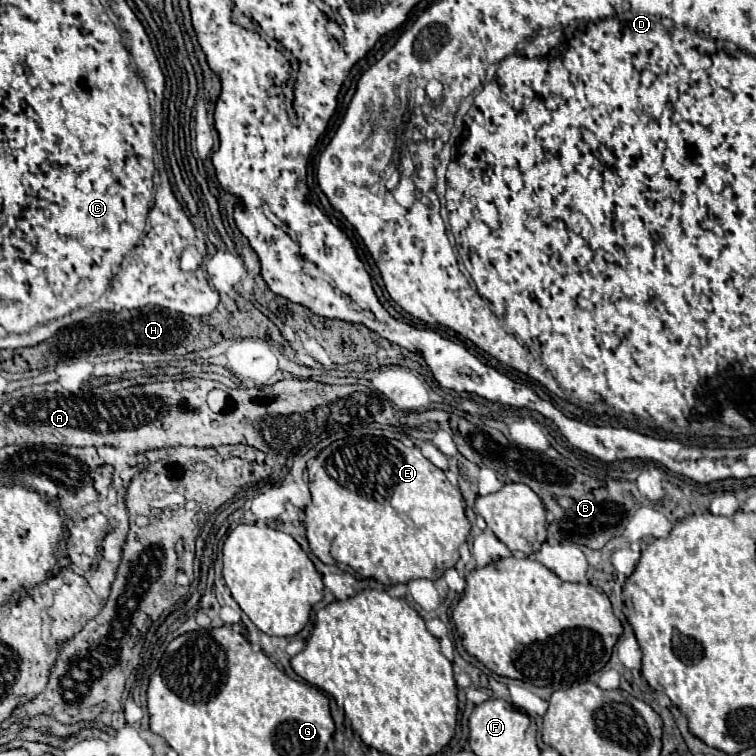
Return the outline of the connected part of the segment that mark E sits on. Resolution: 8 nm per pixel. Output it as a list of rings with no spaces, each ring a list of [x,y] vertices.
[[[346,437],[334,441],[308,461],[312,507],[306,507],[306,537],[312,555],[326,565],[350,567],[362,577],[372,577],[384,585],[408,583],[412,579],[436,581],[460,559],[460,545],[470,533],[470,521],[464,513],[466,501],[458,485],[450,483],[446,473],[432,465],[418,447],[406,447],[402,441],[386,437]]]

